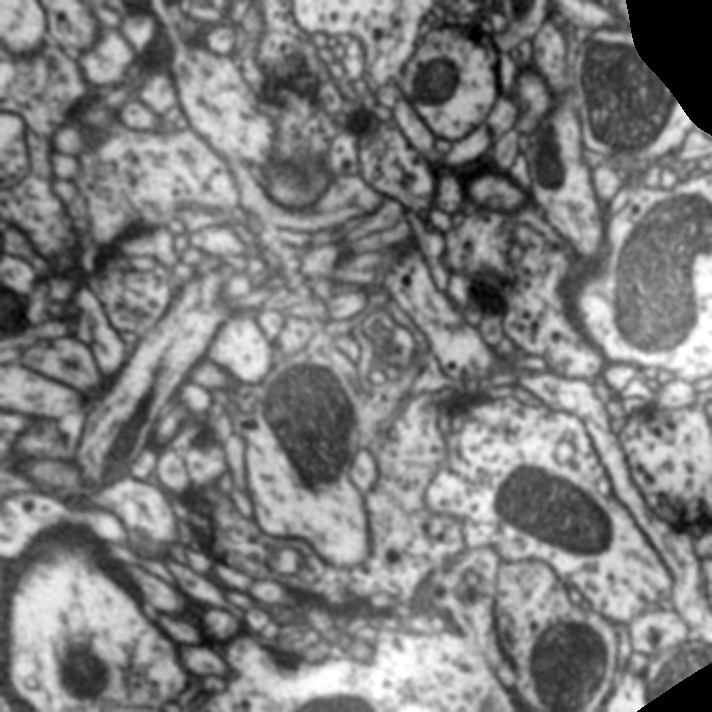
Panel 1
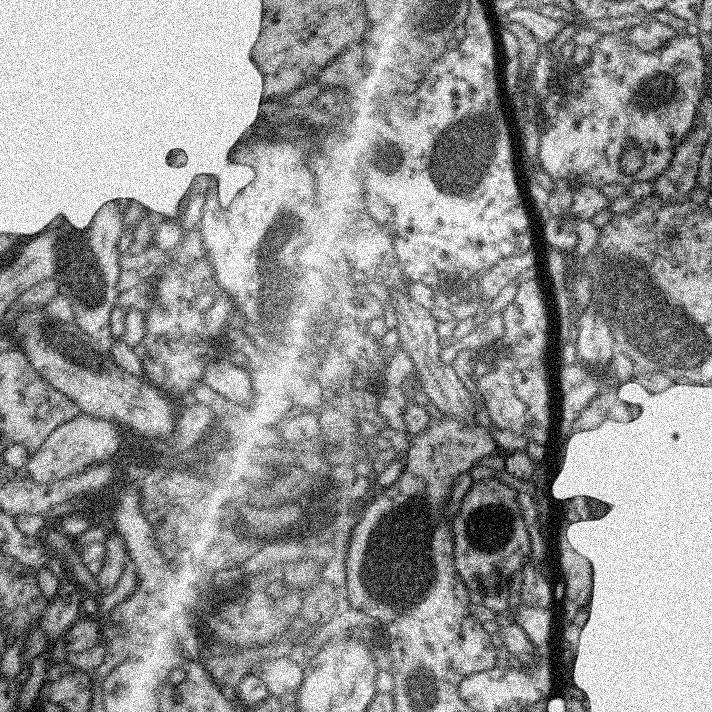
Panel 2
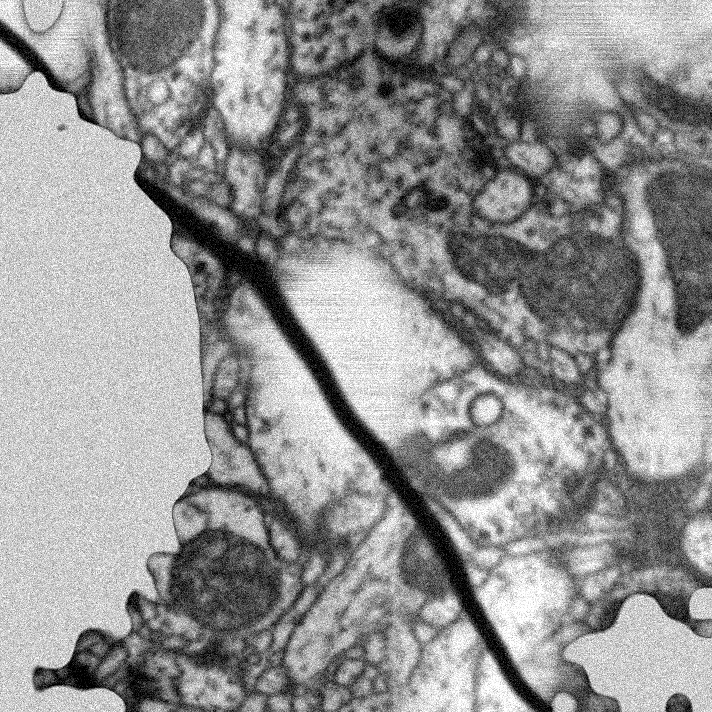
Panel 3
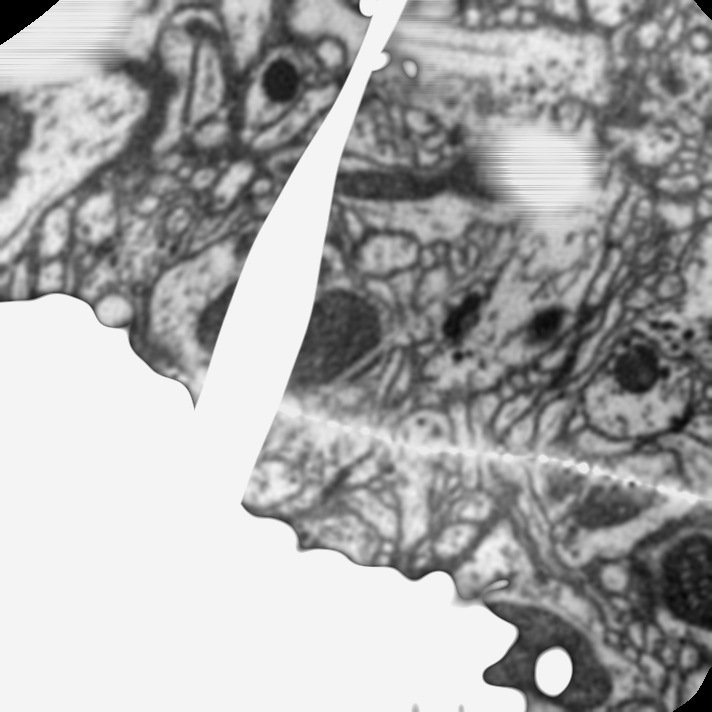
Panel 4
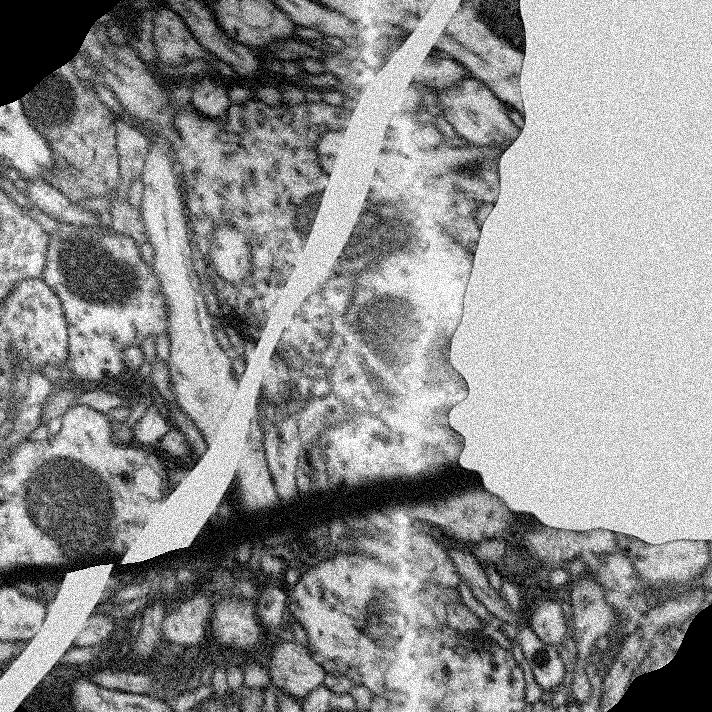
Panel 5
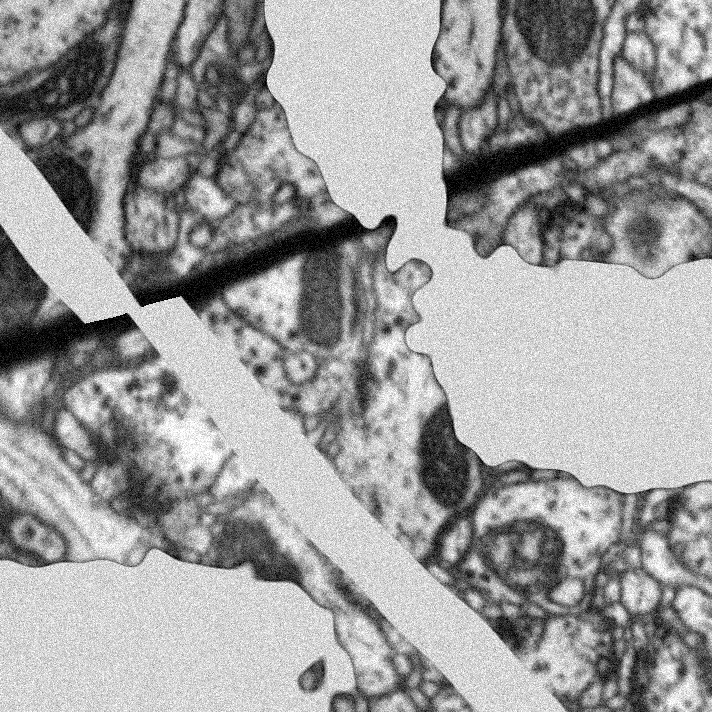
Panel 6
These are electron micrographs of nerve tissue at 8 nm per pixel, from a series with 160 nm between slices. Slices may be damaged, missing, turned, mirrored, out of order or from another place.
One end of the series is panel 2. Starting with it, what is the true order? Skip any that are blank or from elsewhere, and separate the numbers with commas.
2, 1, 4, 5, 6, 3

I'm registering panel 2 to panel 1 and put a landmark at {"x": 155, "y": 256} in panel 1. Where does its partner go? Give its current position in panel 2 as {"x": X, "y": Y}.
{"x": 220, "y": 541}

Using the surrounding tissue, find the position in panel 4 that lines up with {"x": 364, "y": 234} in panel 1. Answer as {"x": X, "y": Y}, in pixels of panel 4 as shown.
{"x": 498, "y": 349}

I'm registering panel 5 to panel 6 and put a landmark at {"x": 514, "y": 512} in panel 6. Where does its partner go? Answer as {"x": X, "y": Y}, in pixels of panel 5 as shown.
{"x": 372, "y": 574}

